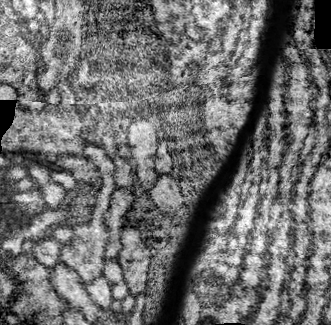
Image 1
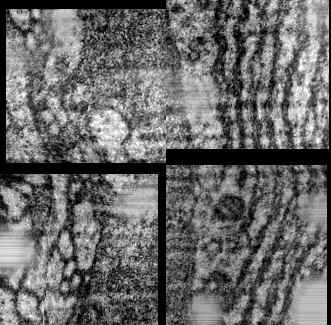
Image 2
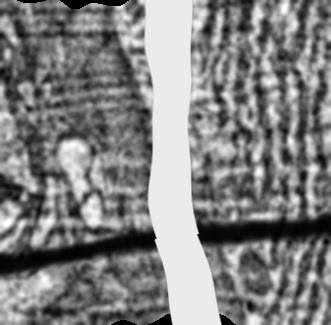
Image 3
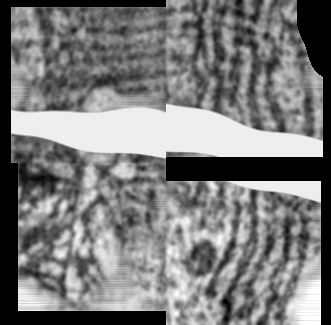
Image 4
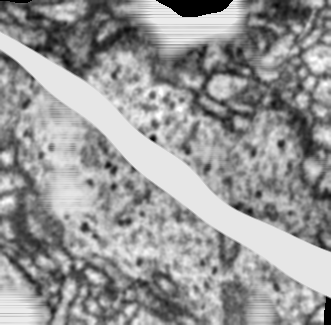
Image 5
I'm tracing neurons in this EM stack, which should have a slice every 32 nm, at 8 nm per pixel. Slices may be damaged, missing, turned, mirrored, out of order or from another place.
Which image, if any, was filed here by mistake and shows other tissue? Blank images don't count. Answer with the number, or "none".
5

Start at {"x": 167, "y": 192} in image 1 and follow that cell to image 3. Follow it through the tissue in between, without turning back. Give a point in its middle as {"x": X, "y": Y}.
{"x": 92, "y": 214}

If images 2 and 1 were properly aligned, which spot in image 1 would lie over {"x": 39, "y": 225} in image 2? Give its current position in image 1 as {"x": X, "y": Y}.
{"x": 78, "y": 217}

